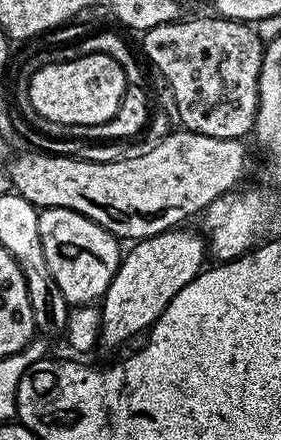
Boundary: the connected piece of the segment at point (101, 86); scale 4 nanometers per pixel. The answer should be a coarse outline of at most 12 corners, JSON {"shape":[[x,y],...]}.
{"shape":[[117,57],[51,61],[29,81],[55,123],[106,125],[126,84]]}

